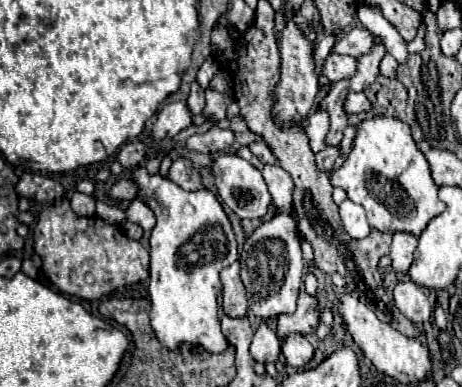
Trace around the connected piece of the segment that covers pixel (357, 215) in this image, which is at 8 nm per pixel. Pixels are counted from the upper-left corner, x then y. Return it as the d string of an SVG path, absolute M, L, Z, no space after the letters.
M345 199L339 205L339 215L341 215L345 231L353 239L363 239L363 237L367 237L371 233L371 227L369 227L367 217L365 217L365 209L361 205L353 203L351 199Z

